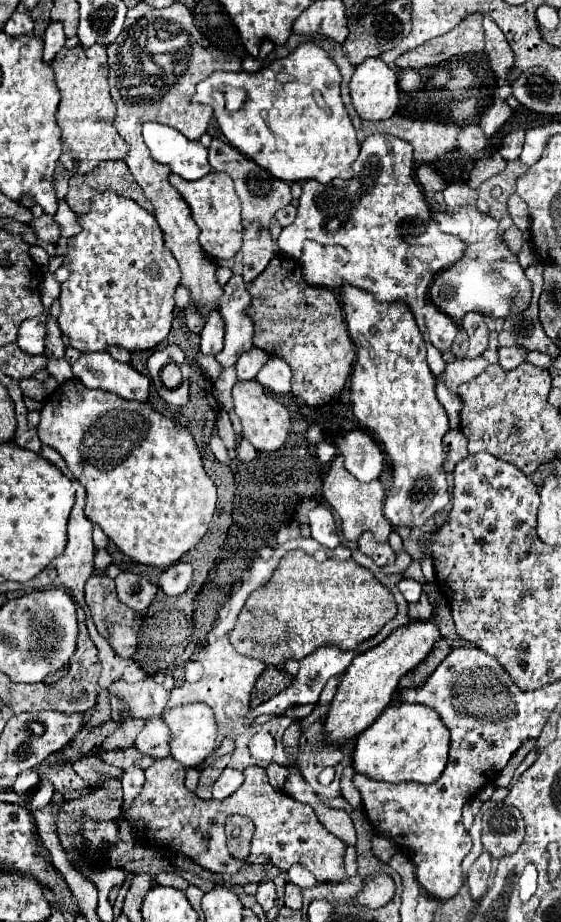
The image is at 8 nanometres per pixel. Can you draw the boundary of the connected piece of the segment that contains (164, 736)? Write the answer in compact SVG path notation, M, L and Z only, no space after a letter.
M160 717L146 719L146 727L138 733L136 749L140 749L144 755L150 755L152 759L164 759L170 757L170 729Z

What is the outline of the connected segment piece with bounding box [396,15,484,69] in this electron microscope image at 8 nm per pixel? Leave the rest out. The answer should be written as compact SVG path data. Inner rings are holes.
M470 15L464 19L458 29L442 37L434 37L432 41L402 53L396 59L398 69L422 69L444 63L452 57L472 55L484 51L484 33L482 33L482 15Z

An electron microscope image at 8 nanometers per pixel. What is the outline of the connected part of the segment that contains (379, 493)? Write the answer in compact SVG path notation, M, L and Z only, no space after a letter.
M336 455L336 459L332 461L332 467L324 479L324 499L328 501L328 505L338 513L340 521L342 521L342 533L348 541L356 541L364 531L372 531L376 541L384 543L388 541L388 535L392 531L392 525L386 521L382 509L384 509L384 489L382 483L370 481L370 483L362 483L358 481L354 475L350 475L344 467L342 467L342 457Z

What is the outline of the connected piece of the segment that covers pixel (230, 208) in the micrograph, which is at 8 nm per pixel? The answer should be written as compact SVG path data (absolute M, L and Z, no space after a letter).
M208 173L202 179L186 181L178 175L168 177L170 185L184 197L192 209L192 217L200 227L200 245L214 261L234 257L242 247L242 219L240 219L240 201L234 191L234 183L226 173Z

